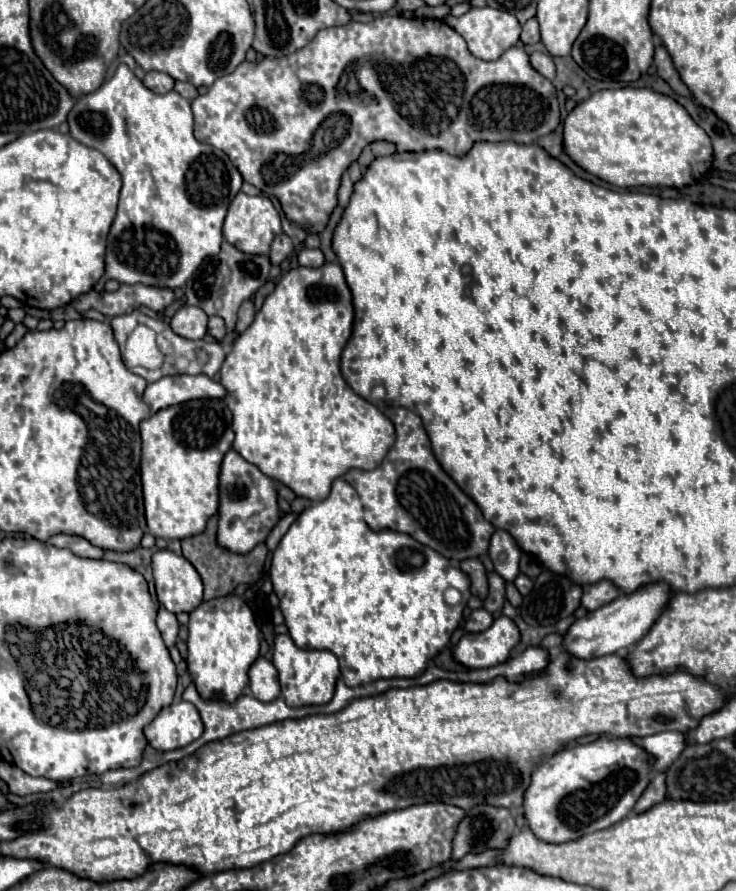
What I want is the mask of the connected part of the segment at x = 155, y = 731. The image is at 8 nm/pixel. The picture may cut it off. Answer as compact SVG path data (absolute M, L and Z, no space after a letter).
M174 702L162 708L156 718L144 728L148 744L156 750L176 750L188 746L204 732L202 718L194 704Z

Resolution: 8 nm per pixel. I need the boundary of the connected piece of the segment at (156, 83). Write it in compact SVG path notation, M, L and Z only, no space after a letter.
M148 72L144 76L144 86L156 94L166 94L174 88L174 80L164 72Z

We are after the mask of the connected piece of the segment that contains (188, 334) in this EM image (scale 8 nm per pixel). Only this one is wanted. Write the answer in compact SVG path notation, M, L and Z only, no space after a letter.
M182 306L170 320L170 328L184 338L190 340L200 340L206 334L206 322L208 316L198 310L196 306Z

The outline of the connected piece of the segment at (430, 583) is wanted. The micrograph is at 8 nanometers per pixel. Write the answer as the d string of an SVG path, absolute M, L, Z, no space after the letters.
M342 478L334 480L332 490L328 494L326 500L318 502L316 506L306 508L298 520L288 528L288 532L282 536L278 548L272 552L272 562L270 562L270 580L274 586L274 592L280 600L280 610L284 614L284 624L288 628L290 638L294 640L294 644L302 650L330 650L332 654L336 654L338 662L340 662L340 672L342 672L342 680L346 682L346 686L364 686L364 684L372 684L376 680L382 678L416 678L418 674L422 674L422 670L426 670L428 662L442 652L448 642L452 632L458 628L458 622L462 618L462 610L464 604L460 606L448 606L442 598L442 592L448 586L458 588L464 594L464 602L468 600L470 592L468 592L468 578L466 574L462 574L462 570L450 566L450 562L446 558L442 558L436 550L430 550L428 546L422 546L420 542L416 542L414 538L410 538L408 534L398 534L398 532L372 532L366 522L364 522L364 506L358 498L358 492Z

